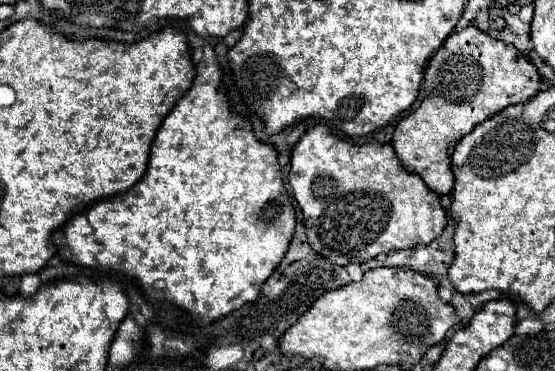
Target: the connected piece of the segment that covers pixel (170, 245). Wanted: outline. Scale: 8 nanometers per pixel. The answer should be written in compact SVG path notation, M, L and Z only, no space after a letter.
M206 45L204 47L204 57L200 59L200 63L196 65L196 77L194 77L194 83L192 87L186 91L186 95L174 105L174 109L168 113L168 117L162 121L156 137L154 137L154 143L152 143L152 149L150 149L150 159L148 159L148 169L146 169L146 175L134 185L130 187L128 191L116 195L116 197L110 197L110 199L104 199L104 201L98 201L94 203L92 207L86 209L86 215L76 215L70 219L68 225L64 225L64 229L58 231L58 253L60 257L64 257L66 263L70 265L78 265L78 267L102 267L106 271L116 271L116 273L122 273L126 277L132 277L140 283L142 291L146 293L148 301L150 303L170 303L174 307L180 307L184 311L190 313L192 317L192 323L194 325L208 325L216 319L222 319L226 315L230 315L234 309L242 307L244 303L250 303L250 301L256 301L258 295L260 295L260 289L264 285L264 281L268 279L268 275L272 275L272 271L280 265L286 249L288 249L288 243L294 235L294 225L296 225L296 215L294 215L294 207L292 207L292 201L288 197L288 191L282 183L282 175L280 175L280 165L278 165L278 153L274 147L266 145L266 143L260 143L254 133L252 133L252 127L236 113L232 113L226 105L226 97L224 97L224 91L220 89L220 81L222 81L222 71L216 63L216 55L214 51Z

